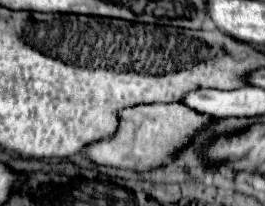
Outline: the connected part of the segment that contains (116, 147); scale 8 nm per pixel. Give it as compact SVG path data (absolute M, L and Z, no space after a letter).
M138 104L128 106L118 112L118 130L110 138L102 138L98 142L86 144L80 152L104 166L114 168L132 168L132 170L148 170L154 164L162 164L172 152L182 148L190 138L208 124L210 118L190 110L182 104Z

